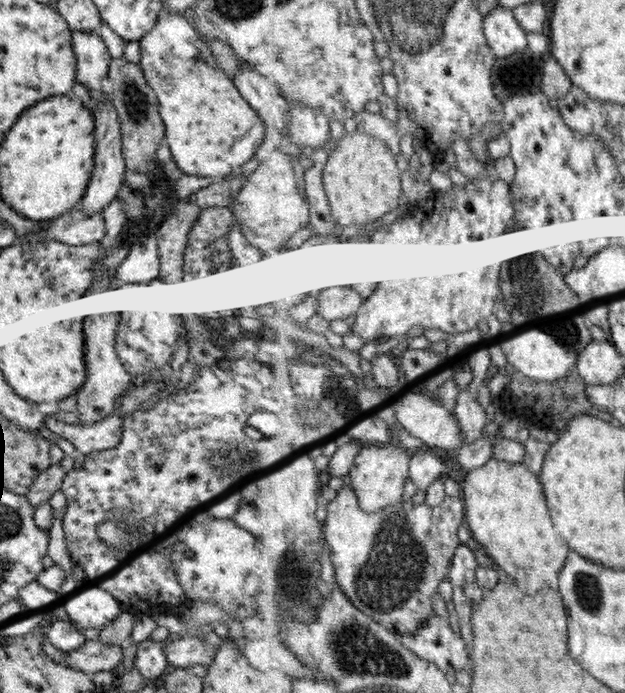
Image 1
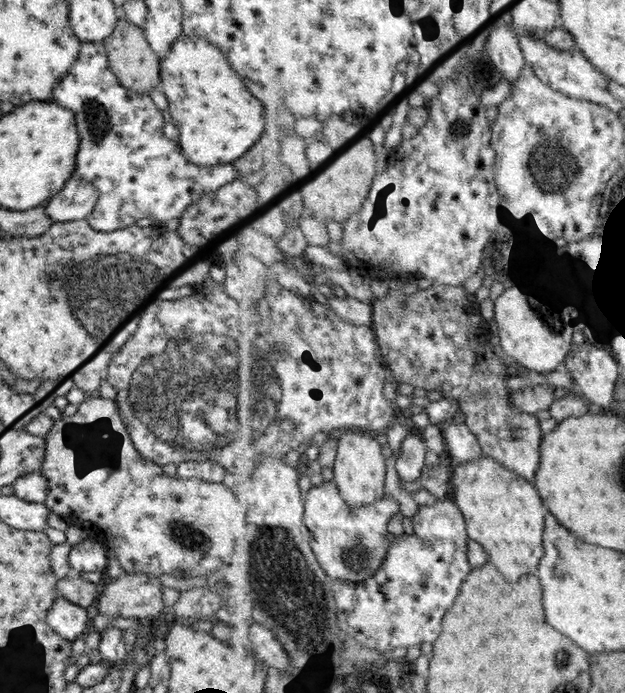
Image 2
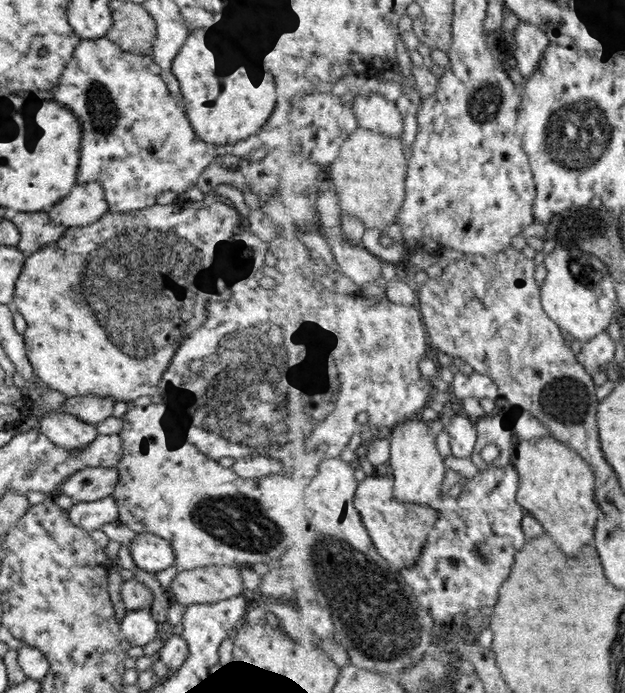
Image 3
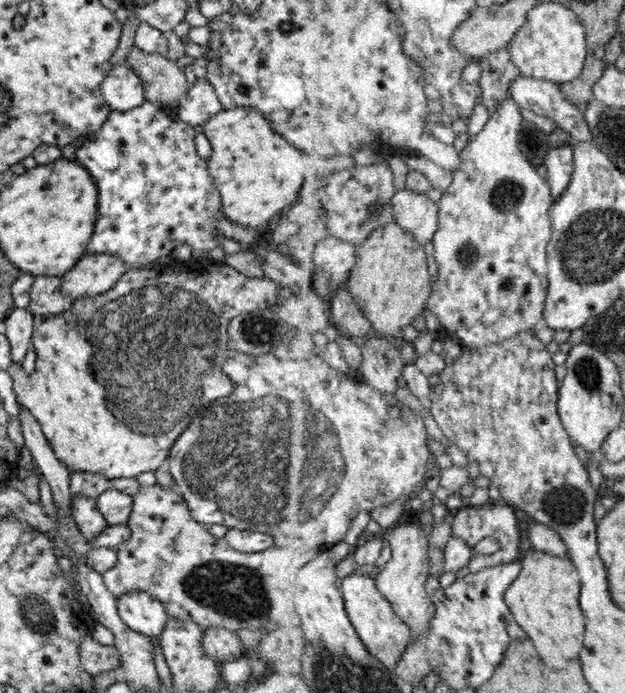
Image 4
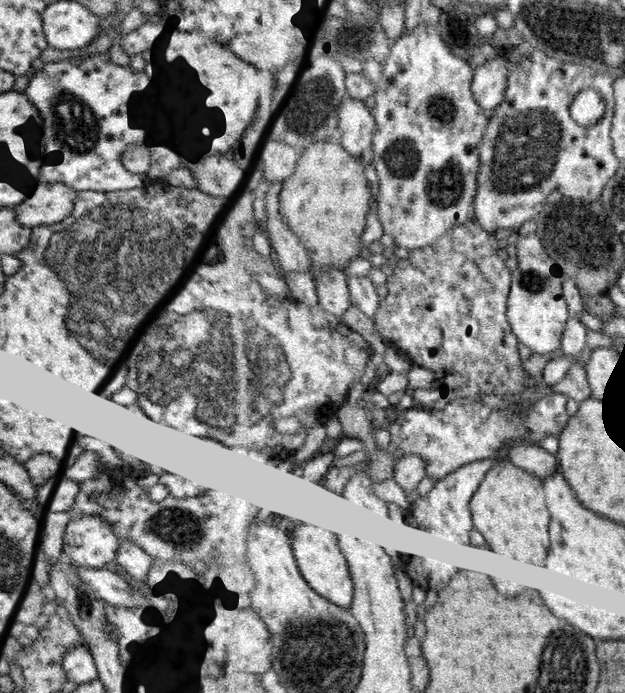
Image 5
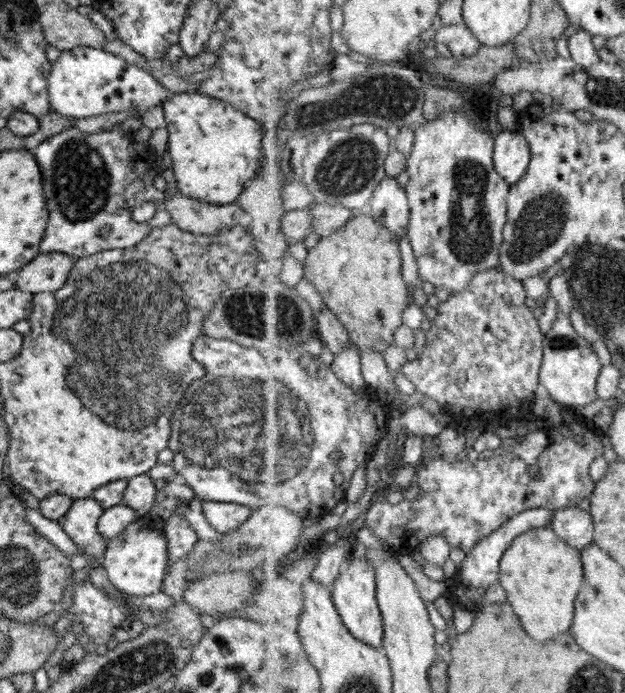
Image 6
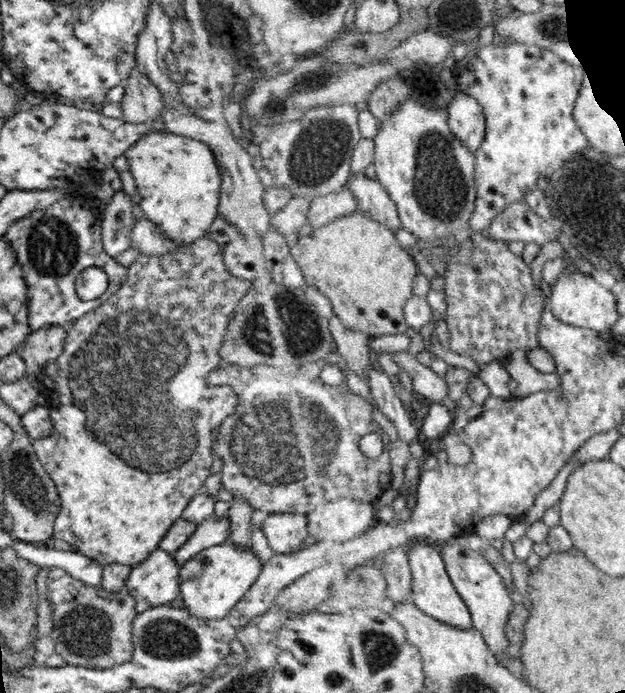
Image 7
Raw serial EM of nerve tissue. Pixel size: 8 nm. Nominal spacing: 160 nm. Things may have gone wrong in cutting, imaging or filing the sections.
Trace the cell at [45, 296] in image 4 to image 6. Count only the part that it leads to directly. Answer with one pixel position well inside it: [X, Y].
[5, 308]

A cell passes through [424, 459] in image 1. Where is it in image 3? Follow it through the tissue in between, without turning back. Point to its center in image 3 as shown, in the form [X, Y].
[462, 431]

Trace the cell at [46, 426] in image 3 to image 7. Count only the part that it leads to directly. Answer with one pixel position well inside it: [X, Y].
[154, 581]

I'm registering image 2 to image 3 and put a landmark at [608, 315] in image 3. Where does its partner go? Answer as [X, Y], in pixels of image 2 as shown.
[567, 355]

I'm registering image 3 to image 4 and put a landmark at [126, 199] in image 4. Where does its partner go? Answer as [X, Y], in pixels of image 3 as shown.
[101, 137]

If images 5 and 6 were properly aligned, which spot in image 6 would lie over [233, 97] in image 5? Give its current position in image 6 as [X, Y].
[240, 149]

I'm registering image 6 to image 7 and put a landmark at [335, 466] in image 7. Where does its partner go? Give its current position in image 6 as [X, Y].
[295, 469]

